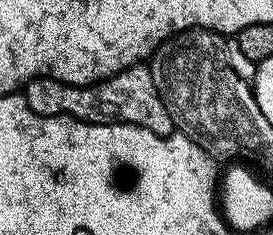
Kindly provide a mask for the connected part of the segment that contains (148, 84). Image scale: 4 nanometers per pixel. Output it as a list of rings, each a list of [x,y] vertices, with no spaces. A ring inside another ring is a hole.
[[[145,63],[133,64],[128,70],[95,84],[69,84],[51,76],[37,76],[26,83],[26,104],[38,116],[70,116],[89,124],[135,124],[152,130],[158,136],[168,136],[175,131],[172,118],[152,82],[152,74]]]

